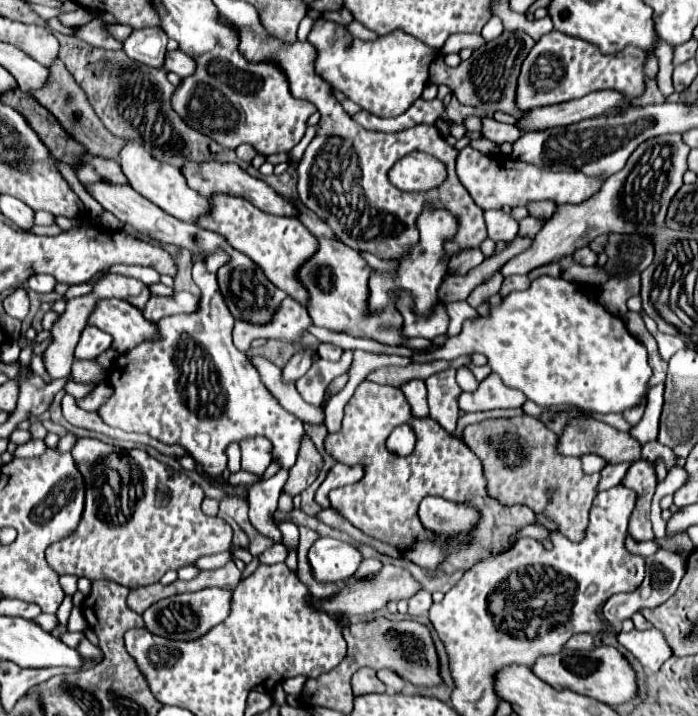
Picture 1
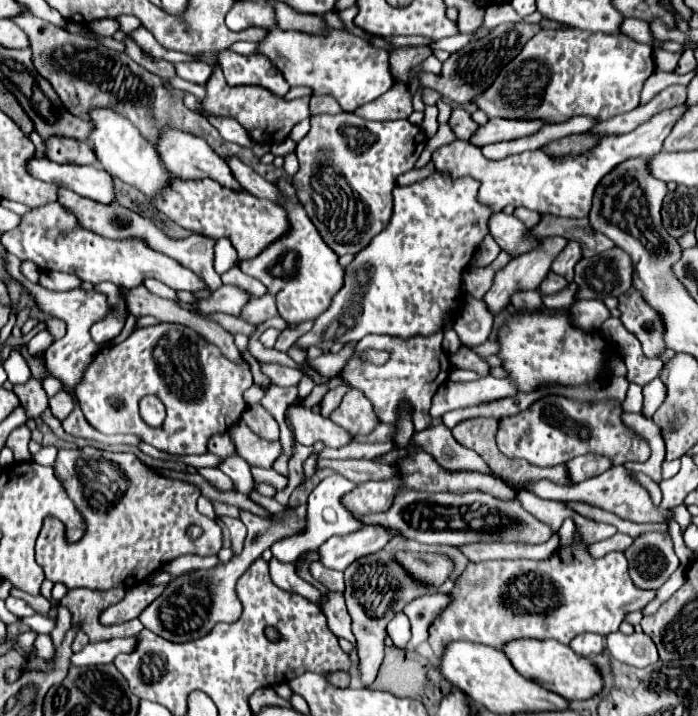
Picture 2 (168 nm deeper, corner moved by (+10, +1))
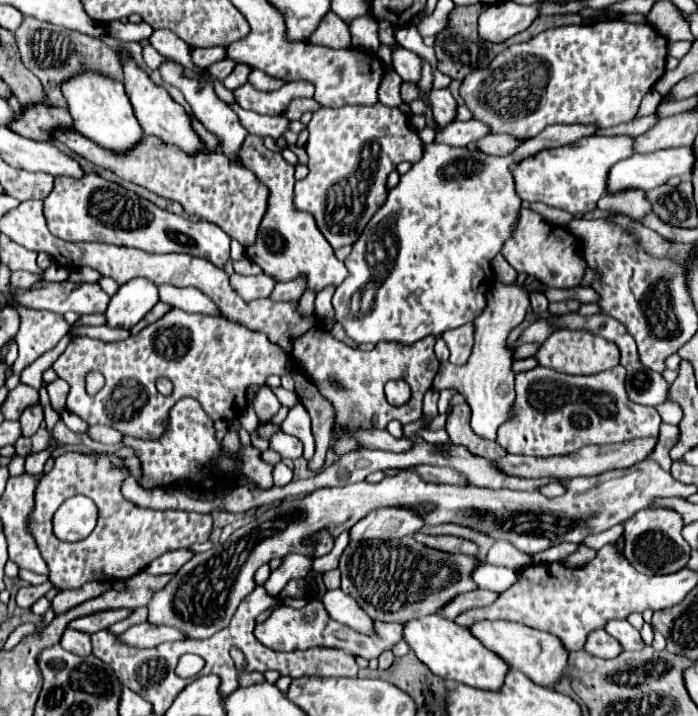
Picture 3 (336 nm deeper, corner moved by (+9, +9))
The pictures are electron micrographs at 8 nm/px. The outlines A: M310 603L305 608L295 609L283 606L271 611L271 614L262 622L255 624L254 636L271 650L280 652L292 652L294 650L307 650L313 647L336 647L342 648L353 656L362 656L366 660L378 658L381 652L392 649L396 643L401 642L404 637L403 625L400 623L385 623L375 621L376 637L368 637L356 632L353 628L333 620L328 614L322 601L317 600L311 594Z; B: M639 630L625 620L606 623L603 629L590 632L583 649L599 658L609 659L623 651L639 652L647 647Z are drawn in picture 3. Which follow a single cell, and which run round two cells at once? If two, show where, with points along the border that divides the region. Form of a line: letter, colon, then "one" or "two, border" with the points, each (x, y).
A: one
B: two, border (603, 628), (618, 642), (623, 650)

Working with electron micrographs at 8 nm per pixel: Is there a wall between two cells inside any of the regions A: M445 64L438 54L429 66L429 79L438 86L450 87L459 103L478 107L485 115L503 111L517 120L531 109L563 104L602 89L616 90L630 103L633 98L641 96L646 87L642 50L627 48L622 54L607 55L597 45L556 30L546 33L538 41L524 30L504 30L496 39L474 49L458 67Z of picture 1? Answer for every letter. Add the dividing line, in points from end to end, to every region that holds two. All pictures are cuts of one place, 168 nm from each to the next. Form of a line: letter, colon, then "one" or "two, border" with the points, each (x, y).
A: two, border (536, 41), (521, 63), (515, 88), (515, 104), (524, 113)

